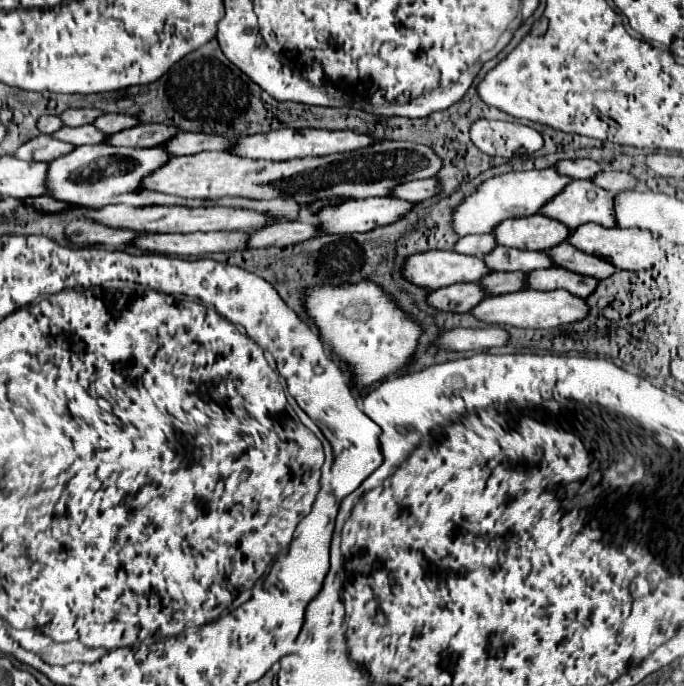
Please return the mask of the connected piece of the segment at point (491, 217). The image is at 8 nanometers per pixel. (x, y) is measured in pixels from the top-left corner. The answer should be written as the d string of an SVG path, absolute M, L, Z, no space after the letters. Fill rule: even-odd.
M552 169L510 171L510 173L490 177L482 185L478 185L472 195L462 199L462 203L454 207L454 213L452 213L452 219L450 219L452 229L460 237L464 237L468 233L490 233L496 227L496 223L500 223L504 219L526 217L526 215L538 213L540 207L548 199L558 195L568 183L570 183L570 179L566 175L558 175Z

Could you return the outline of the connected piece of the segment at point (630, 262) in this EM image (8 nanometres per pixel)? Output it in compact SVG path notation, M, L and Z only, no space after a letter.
M584 223L576 227L568 239L570 245L576 249L596 255L608 263L612 263L618 269L628 269L628 271L640 271L640 269L650 269L652 265L658 263L658 257L662 257L662 249L658 249L654 235L642 229L622 229L622 227L600 227L598 223Z

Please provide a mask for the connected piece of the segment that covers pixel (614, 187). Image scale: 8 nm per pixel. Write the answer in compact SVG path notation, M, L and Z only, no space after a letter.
M600 171L600 175L596 175L596 179L592 179L592 183L596 183L598 187L610 191L610 193L618 193L618 191L626 191L626 189L636 189L638 181L622 171Z

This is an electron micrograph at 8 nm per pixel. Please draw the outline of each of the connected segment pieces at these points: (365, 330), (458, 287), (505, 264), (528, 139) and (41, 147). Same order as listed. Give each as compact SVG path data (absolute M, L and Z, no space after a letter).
M372 281L314 287L306 293L304 305L320 327L320 337L328 345L330 353L336 353L352 367L356 387L374 385L376 381L398 373L398 369L410 361L422 333L420 325L400 311L398 305L394 305Z
M456 283L448 285L436 291L430 291L426 301L430 307L440 311L452 311L452 313L468 313L472 307L484 299L486 293L478 283Z
M494 247L488 255L482 257L482 261L492 271L522 271L530 273L534 269L546 269L552 267L552 261L546 253L540 251L516 251L512 247Z
M478 119L470 127L472 143L486 155L510 159L514 155L532 155L544 141L542 135L522 123Z
M38 135L36 139L30 139L22 147L18 147L14 151L14 157L22 159L22 161L44 161L44 163L48 163L50 159L56 159L56 157L60 157L72 149L74 149L74 145L70 145L70 143L52 139L48 135Z

